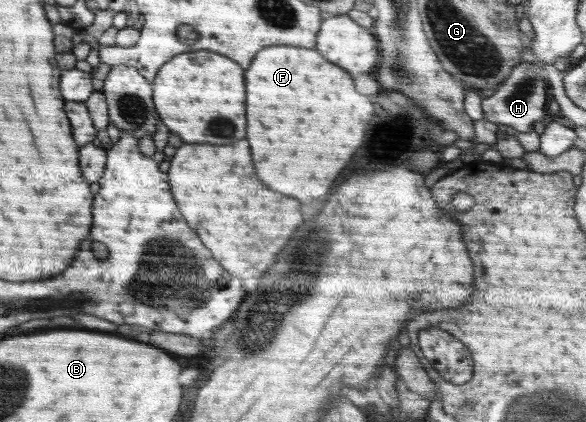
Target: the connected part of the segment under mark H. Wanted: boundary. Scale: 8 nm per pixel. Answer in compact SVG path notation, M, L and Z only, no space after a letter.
M539 65L518 66L513 69L506 80L496 89L494 94L482 101L484 120L497 124L501 129L528 132L534 130L534 123L542 120L547 113L546 87L547 81L540 76Z

